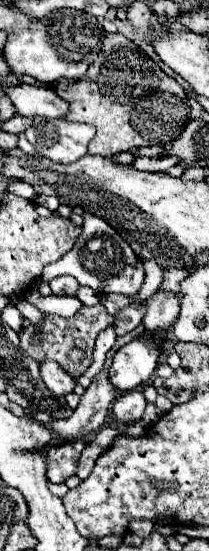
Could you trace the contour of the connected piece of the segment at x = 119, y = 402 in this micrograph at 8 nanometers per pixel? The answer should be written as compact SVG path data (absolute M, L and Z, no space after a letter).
M133 389L133 391L127 391L127 393L121 393L115 403L113 403L113 413L117 419L125 421L125 423L135 423L141 419L143 411L145 411L145 397L139 389Z

